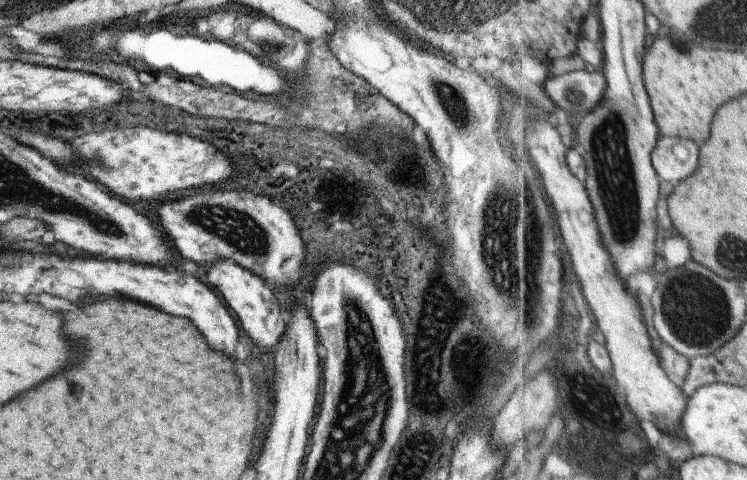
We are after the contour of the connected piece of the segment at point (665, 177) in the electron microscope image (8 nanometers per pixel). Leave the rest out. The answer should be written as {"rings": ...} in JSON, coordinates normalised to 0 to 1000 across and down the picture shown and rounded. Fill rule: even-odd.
{"rings":[[[885,285],[874,315],[873,340],[885,375],[904,390],[933,358],[937,300],[920,290]]]}

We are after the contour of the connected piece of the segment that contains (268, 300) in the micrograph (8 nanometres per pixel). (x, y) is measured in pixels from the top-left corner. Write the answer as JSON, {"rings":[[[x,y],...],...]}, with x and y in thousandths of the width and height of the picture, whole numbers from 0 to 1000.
{"rings":[[[288,540],[274,571],[280,592],[290,600],[290,608],[296,613],[299,629],[312,646],[312,654],[317,658],[331,700],[341,708],[344,721],[365,729],[382,683],[382,656],[365,617],[365,608],[355,594],[355,585],[307,540]]]}

